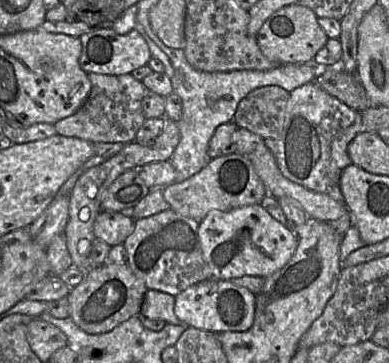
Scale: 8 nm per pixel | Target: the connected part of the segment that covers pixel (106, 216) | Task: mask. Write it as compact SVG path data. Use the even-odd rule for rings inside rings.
M101 210L95 219L93 233L112 247L123 244L134 229L134 218L126 217L121 212Z

